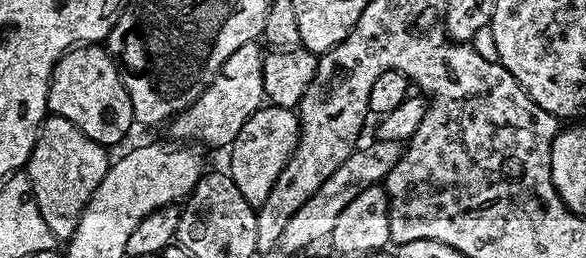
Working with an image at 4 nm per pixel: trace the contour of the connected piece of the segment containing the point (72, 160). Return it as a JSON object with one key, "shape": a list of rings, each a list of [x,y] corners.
{"shape":[[[50,114],[42,121],[24,175],[30,179],[40,214],[44,214],[44,222],[48,222],[48,230],[52,230],[55,241],[69,242],[72,238],[92,194],[112,163],[111,157],[106,157],[106,152],[107,149],[88,138],[84,130],[72,126],[68,118]]]}

